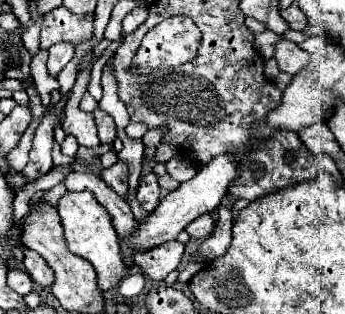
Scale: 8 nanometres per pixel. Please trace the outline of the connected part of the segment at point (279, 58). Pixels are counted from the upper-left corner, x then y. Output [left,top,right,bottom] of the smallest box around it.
[274,37,310,75]

